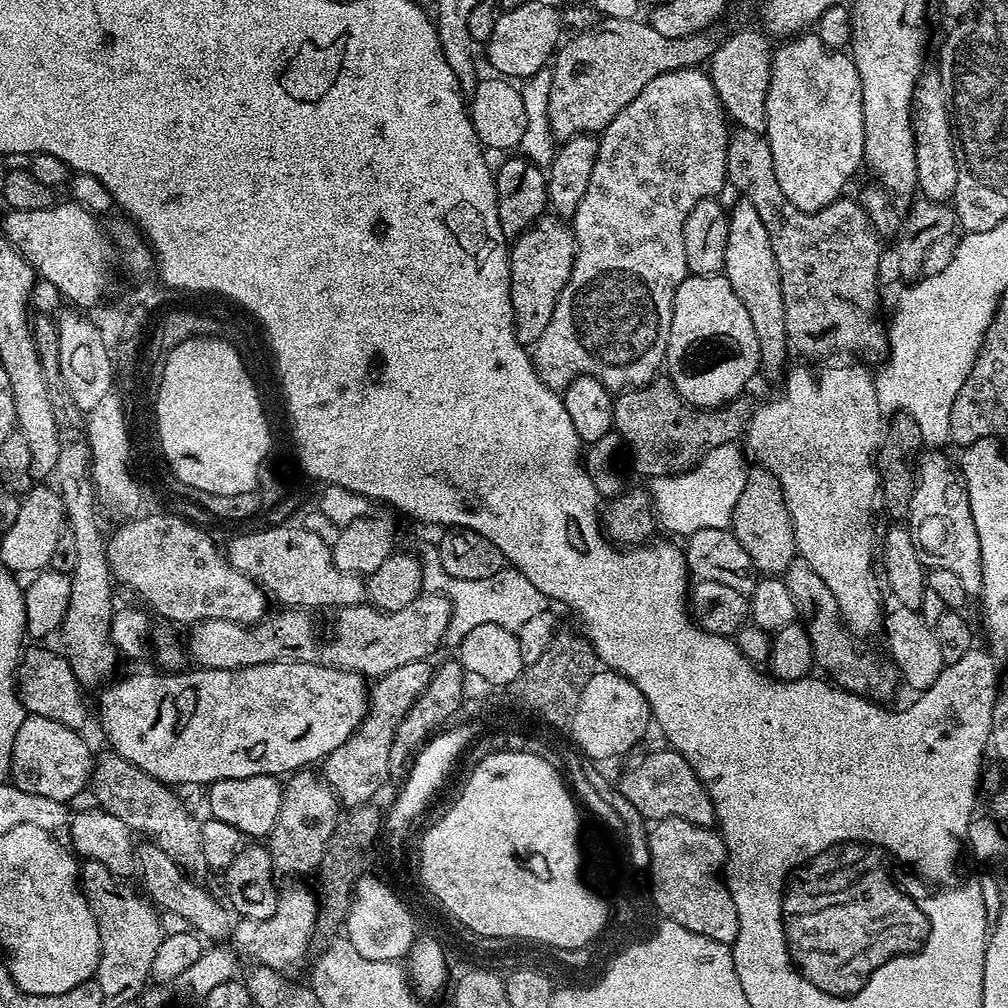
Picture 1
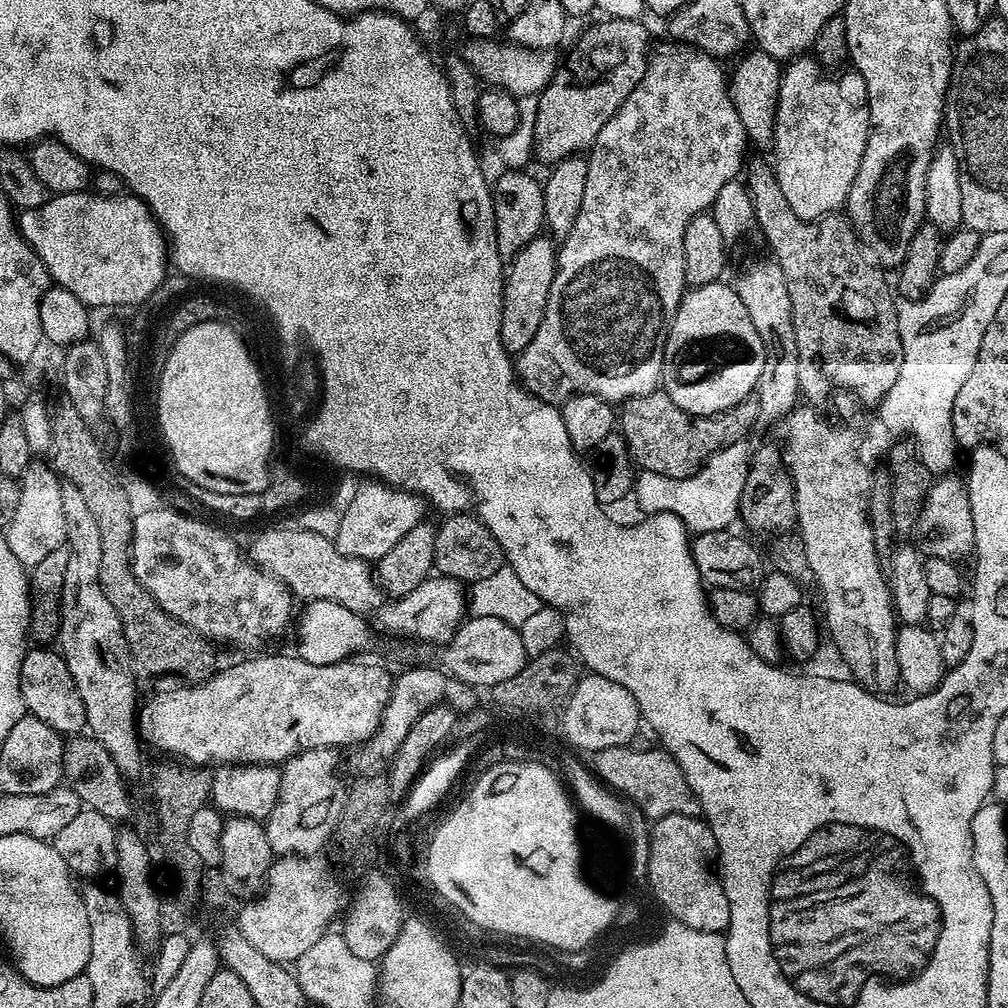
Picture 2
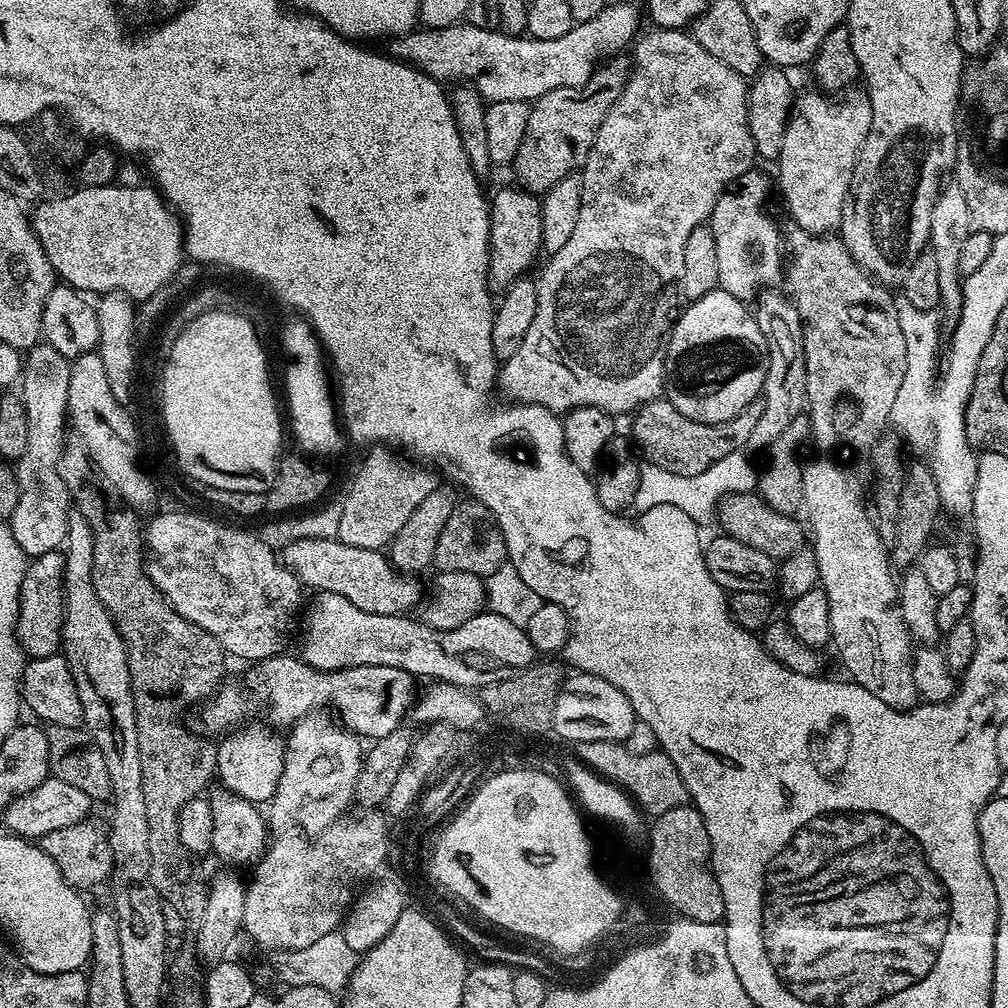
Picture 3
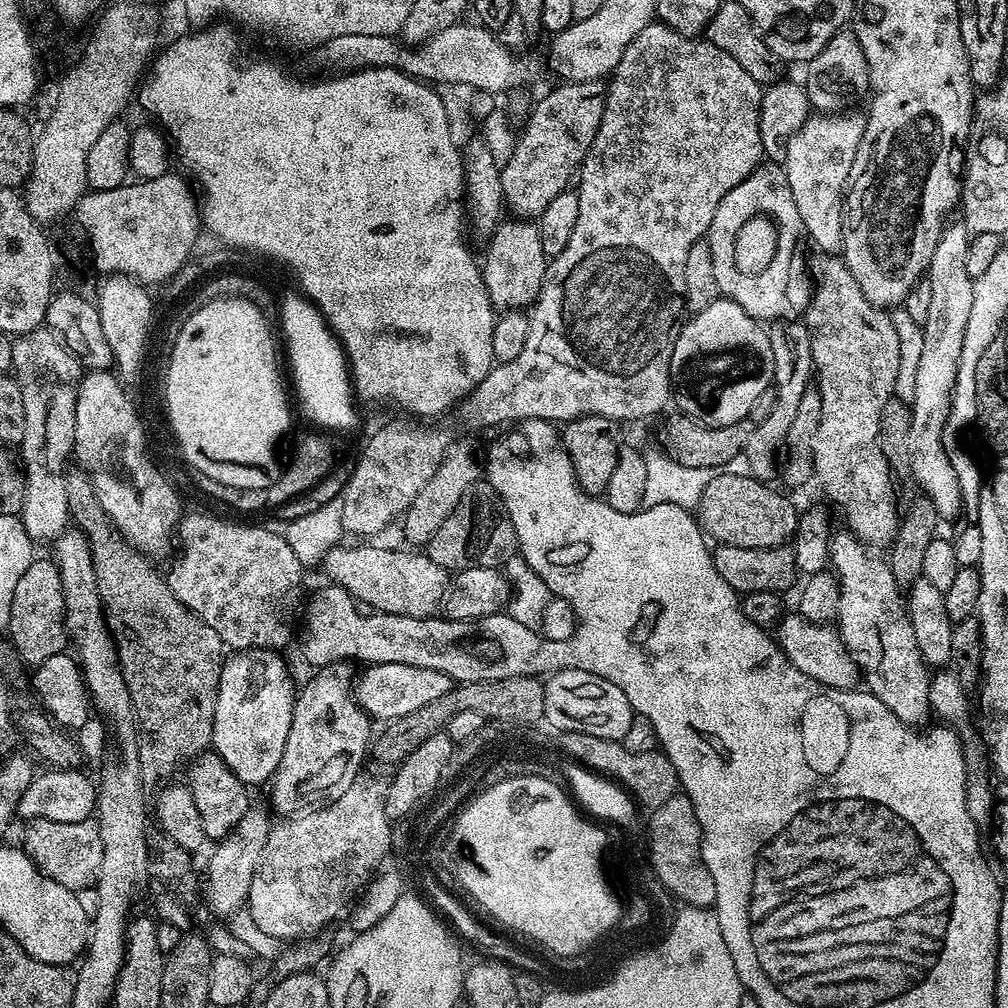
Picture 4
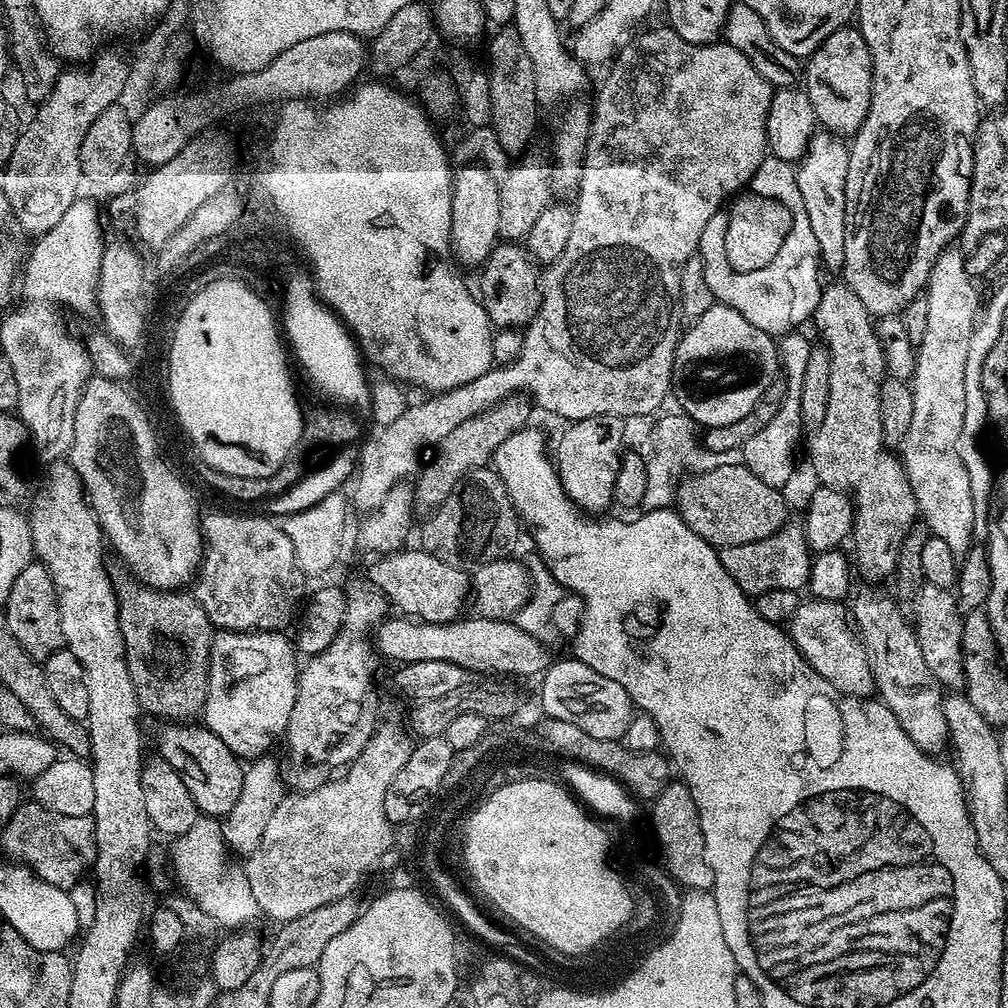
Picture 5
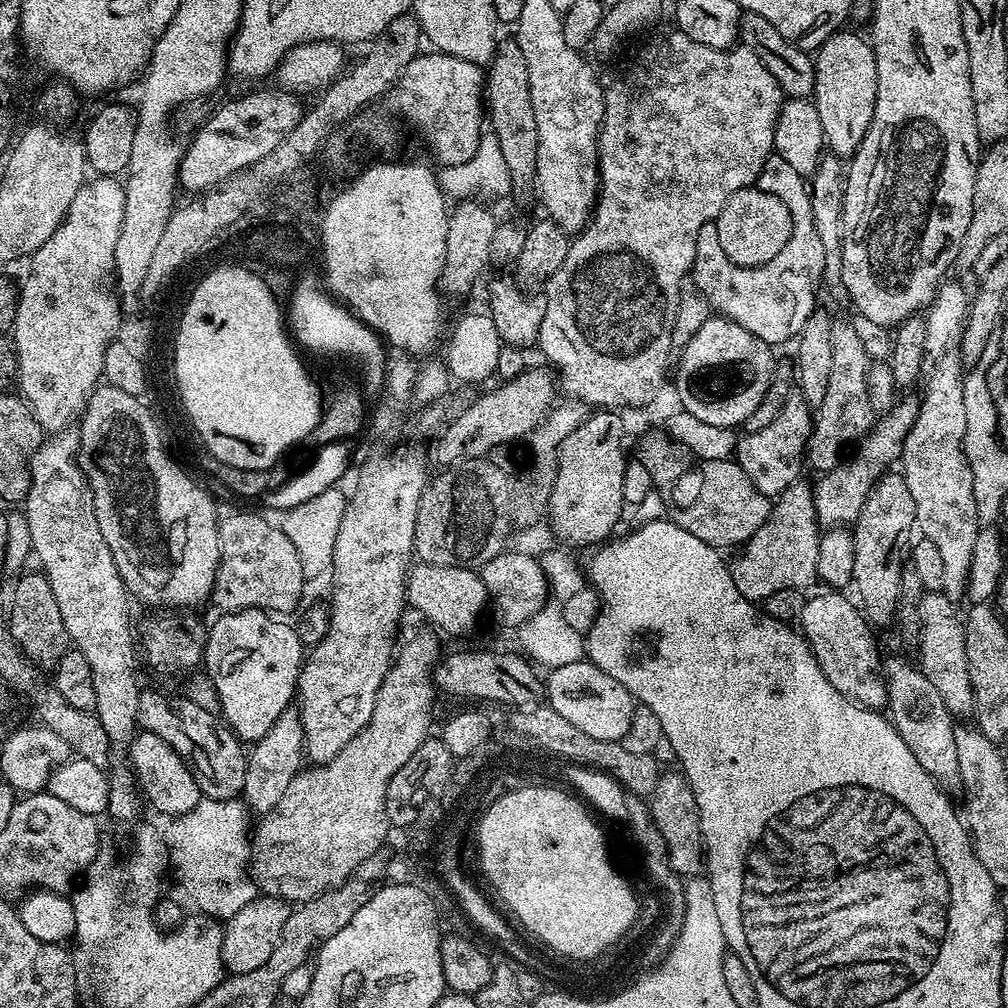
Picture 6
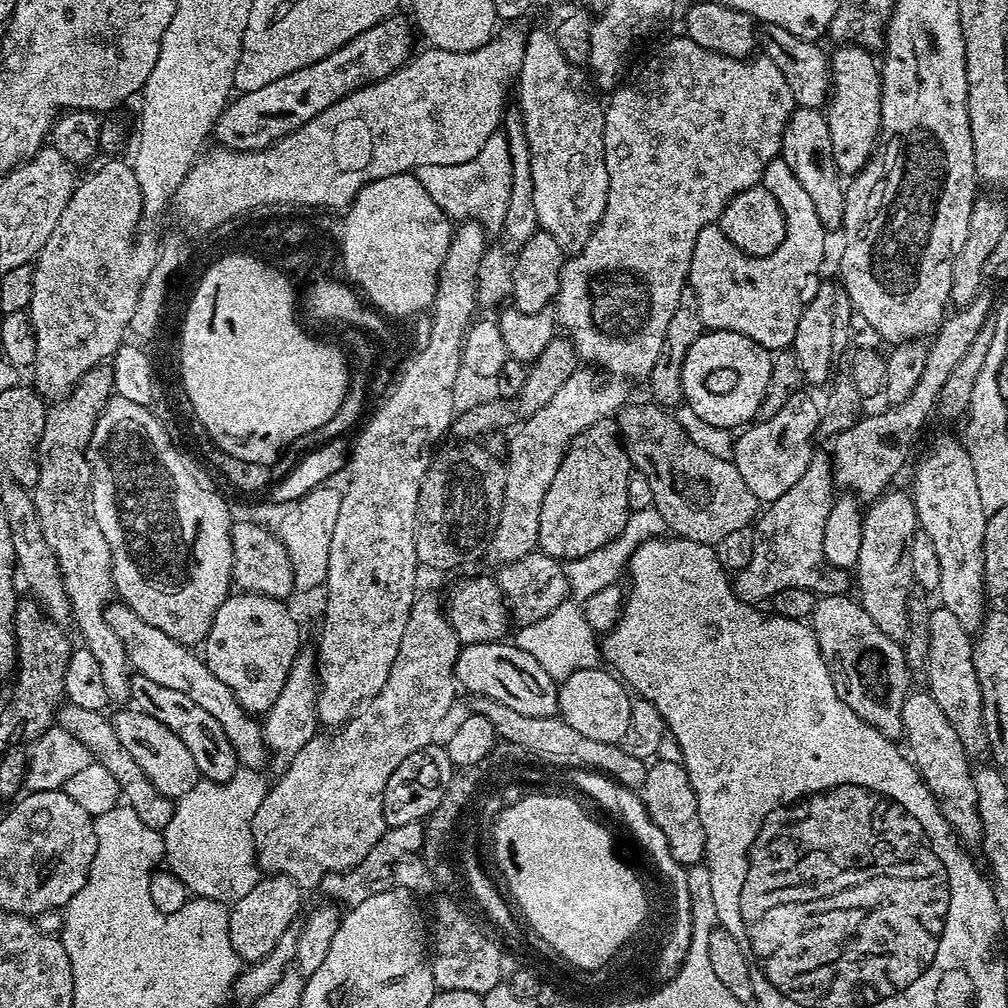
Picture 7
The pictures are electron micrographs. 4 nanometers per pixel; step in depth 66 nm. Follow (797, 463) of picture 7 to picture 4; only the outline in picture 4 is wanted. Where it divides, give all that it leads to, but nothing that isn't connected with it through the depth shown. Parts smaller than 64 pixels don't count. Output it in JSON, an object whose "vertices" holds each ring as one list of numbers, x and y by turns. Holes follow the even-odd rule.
{"vertices":[[799,319,781,320,767,329,770,346,774,350,774,406,770,414,759,421,746,442,742,456,748,459,747,471,755,480,771,481,771,476,778,472,778,453,783,449,786,430,790,430,790,422,794,422,794,413,798,411,798,402,802,402,802,394,810,387,814,376,812,351,808,326]]}

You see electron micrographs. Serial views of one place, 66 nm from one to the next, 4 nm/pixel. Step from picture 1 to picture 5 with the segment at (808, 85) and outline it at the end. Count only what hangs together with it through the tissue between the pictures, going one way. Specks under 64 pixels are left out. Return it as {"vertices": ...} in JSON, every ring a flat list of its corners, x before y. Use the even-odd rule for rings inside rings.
{"vertices":[[820,130,813,135,802,159,795,165,798,191,802,194,802,206,806,206,806,218,814,230,818,242,820,263,825,269,839,273,844,266,846,246,846,174,848,173,849,145,841,137]]}

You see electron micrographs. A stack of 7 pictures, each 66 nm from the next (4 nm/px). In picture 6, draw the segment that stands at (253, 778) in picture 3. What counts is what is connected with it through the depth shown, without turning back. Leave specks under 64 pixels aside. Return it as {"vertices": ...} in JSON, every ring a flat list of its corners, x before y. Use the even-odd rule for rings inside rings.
{"vertices":[[258,608,242,609,239,612,224,612,217,615,218,618,213,622,212,628,207,629,208,641,204,643,203,667,208,667,207,679,210,681,213,690,219,700,219,711,222,713,223,719,229,728,240,737,244,742,255,742,260,740,270,730,270,726,274,726,274,722,278,722,278,718,283,714,285,709,290,706,293,698,297,695,298,685,300,683,300,670,304,666,306,659,305,645,300,643,300,636,296,633,295,627,290,623,283,624,284,620,277,618,273,613]]}

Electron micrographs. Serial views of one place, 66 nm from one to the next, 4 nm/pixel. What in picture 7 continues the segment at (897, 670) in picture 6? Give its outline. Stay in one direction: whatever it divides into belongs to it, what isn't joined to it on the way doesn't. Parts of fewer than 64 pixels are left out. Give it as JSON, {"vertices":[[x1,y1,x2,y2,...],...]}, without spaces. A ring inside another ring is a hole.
{"vertices":[[912,690,904,700,902,724,903,739,908,739,907,755,938,802,940,812,955,832,956,839,965,846,979,845,982,818,978,818,977,791,974,790,972,778,974,764,962,742,958,742,958,734,954,726,950,726,950,718,946,718,938,702,934,702,927,690]]}

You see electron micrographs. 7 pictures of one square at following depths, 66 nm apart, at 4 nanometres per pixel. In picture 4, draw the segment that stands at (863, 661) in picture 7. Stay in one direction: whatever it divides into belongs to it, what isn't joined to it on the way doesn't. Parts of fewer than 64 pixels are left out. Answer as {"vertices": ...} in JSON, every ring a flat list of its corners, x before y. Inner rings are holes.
{"vertices":[[785,614,775,625,774,639,786,654,786,658,790,662,794,662,794,666,798,666,798,670,802,670,802,674,831,688,852,690,857,687,858,681,861,679,860,670,856,667,855,658,848,652,844,639,841,638,835,627,828,624,816,624,799,614,793,614,793,616]]}

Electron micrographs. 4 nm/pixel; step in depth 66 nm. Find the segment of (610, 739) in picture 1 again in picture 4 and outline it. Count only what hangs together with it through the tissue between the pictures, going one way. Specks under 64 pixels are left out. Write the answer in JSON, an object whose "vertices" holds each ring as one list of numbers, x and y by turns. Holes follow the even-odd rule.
{"vertices":[[562,670,553,672,544,684,548,717,561,728,569,728,572,732,594,734,594,738,610,738,621,741,630,729,634,713,626,694,614,686,606,678,598,678,598,674,586,670]]}

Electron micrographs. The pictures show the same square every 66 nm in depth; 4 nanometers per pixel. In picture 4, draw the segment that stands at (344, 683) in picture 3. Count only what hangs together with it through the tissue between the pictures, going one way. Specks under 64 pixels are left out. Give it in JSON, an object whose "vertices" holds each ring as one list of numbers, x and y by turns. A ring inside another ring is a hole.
{"vertices":[[402,662,370,664,363,671,364,673,361,676,359,673,354,680,354,699,373,721,391,722,412,713,413,710,422,710,426,702,442,698,442,694,446,694,454,686,453,680,438,670,406,666]]}

